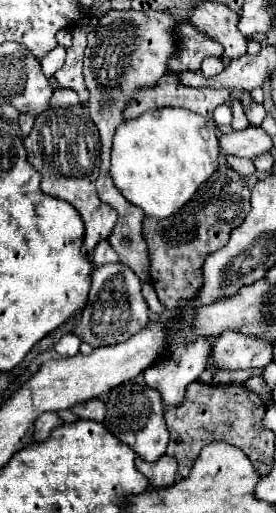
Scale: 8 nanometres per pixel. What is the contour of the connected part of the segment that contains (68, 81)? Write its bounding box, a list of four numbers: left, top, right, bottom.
[55,16,97,102]

